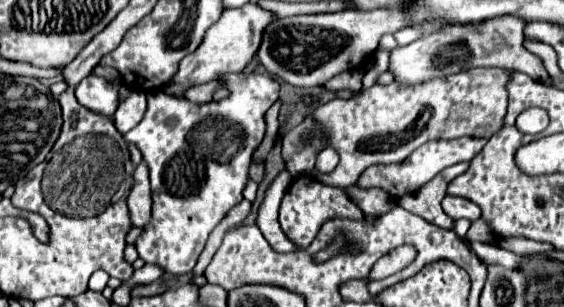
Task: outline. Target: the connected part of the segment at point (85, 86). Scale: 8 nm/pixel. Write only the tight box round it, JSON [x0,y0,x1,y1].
[75,75,121,117]

